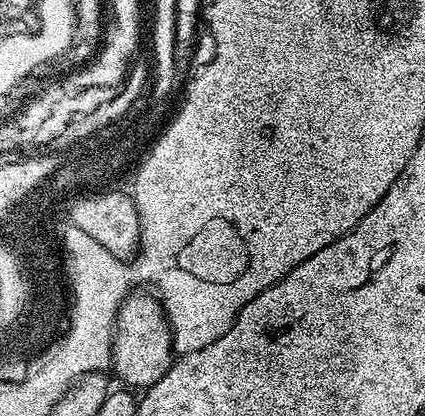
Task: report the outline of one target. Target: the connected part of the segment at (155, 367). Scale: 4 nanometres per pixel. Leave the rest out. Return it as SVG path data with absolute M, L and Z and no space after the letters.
M138 289L132 291L122 302L118 309L117 319L115 321L114 338L111 341L111 368L117 377L127 388L147 389L155 385L170 369L174 362L173 352L173 333L170 330L169 321L166 313L162 309L161 302L154 296L148 294L151 292Z

